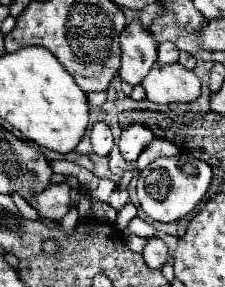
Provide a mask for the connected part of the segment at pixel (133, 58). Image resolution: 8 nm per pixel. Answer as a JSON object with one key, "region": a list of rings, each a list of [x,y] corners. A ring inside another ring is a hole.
{"region":[[[133,19],[121,31],[121,69],[119,77],[131,85],[139,85],[147,71],[157,61],[157,41],[155,35],[139,21]]]}

